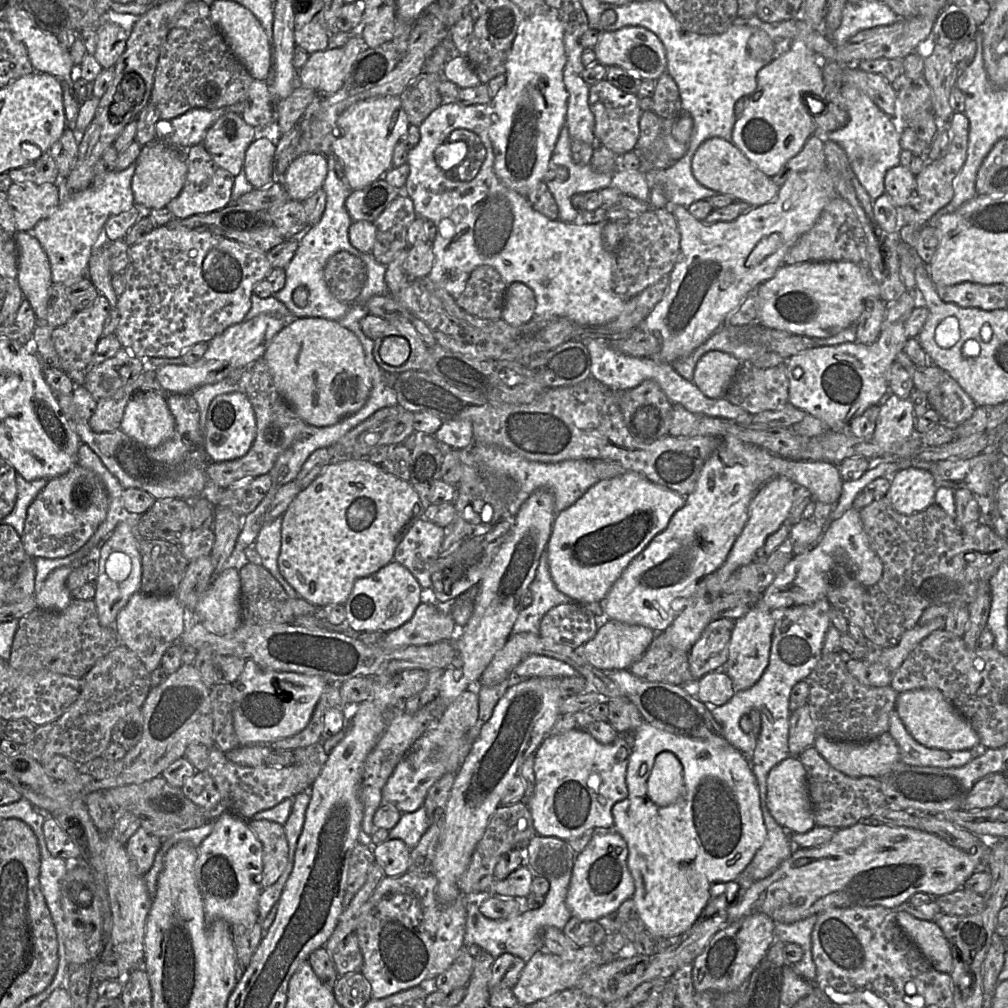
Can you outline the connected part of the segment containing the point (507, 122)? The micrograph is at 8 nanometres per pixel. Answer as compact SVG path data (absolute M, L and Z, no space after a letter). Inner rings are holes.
M550 9L546 14L526 17L518 27L505 62L506 83L491 101L494 113L489 137L494 152L494 172L506 187L525 197L543 181L559 133L566 122L568 92L563 80L566 62L564 27L558 11Z

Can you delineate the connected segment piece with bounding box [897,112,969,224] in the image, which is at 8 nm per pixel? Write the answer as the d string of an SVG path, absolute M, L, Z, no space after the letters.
M954 112L954 114L952 115L952 117L950 119L950 132L951 132L951 143L950 143L949 150L948 150L947 154L939 160L927 161L926 162L926 165L923 168L923 170L918 175L915 176L916 177L916 182L917 182L917 187L916 187L915 194L908 200L908 202L905 205L903 205L902 207L897 207L897 208L902 209L902 218L903 218L905 224L923 224L923 223L926 223L929 219L931 219L931 217L937 211L939 211L941 208L945 207L948 203L950 203L950 201L953 198L953 195L954 195L954 180L957 177L960 170L962 169L962 167L964 165L964 162L966 160L966 155L967 155L969 120L966 117L966 115L964 114L964 112Z

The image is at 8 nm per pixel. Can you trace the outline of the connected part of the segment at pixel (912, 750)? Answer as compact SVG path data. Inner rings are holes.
M895 710L890 713L889 733L899 748L900 761L911 766L962 767L976 758L982 749L981 746L958 751L928 748L912 737Z

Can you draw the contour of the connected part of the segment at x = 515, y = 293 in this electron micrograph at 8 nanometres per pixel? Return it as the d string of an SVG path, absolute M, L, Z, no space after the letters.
M521 282L507 286L502 320L511 326L520 326L534 317L536 300L533 291Z

